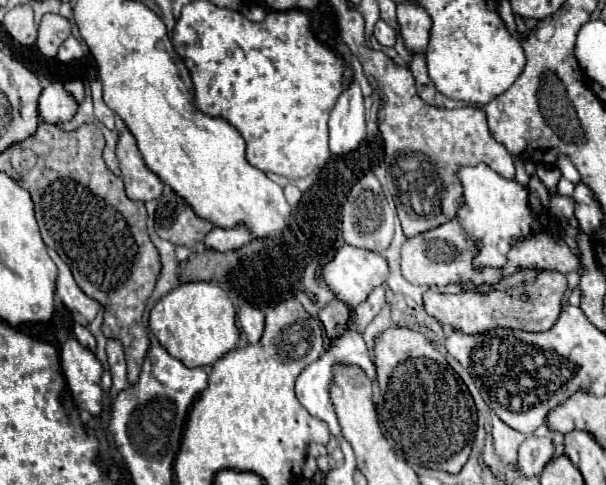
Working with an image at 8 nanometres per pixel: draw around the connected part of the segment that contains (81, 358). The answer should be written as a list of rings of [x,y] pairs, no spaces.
[[[70,338],[60,348],[60,370],[80,408],[92,416],[102,414],[102,364],[92,350]]]

